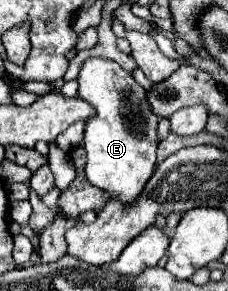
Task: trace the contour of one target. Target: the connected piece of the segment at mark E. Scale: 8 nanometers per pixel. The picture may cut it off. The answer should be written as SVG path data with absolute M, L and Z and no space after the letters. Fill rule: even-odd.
M89 58L83 64L77 82L79 98L97 110L97 116L87 120L85 126L85 176L93 186L107 192L111 200L131 206L137 202L137 196L141 196L141 190L155 172L157 116L147 104L145 88L139 86L119 64L101 58Z

